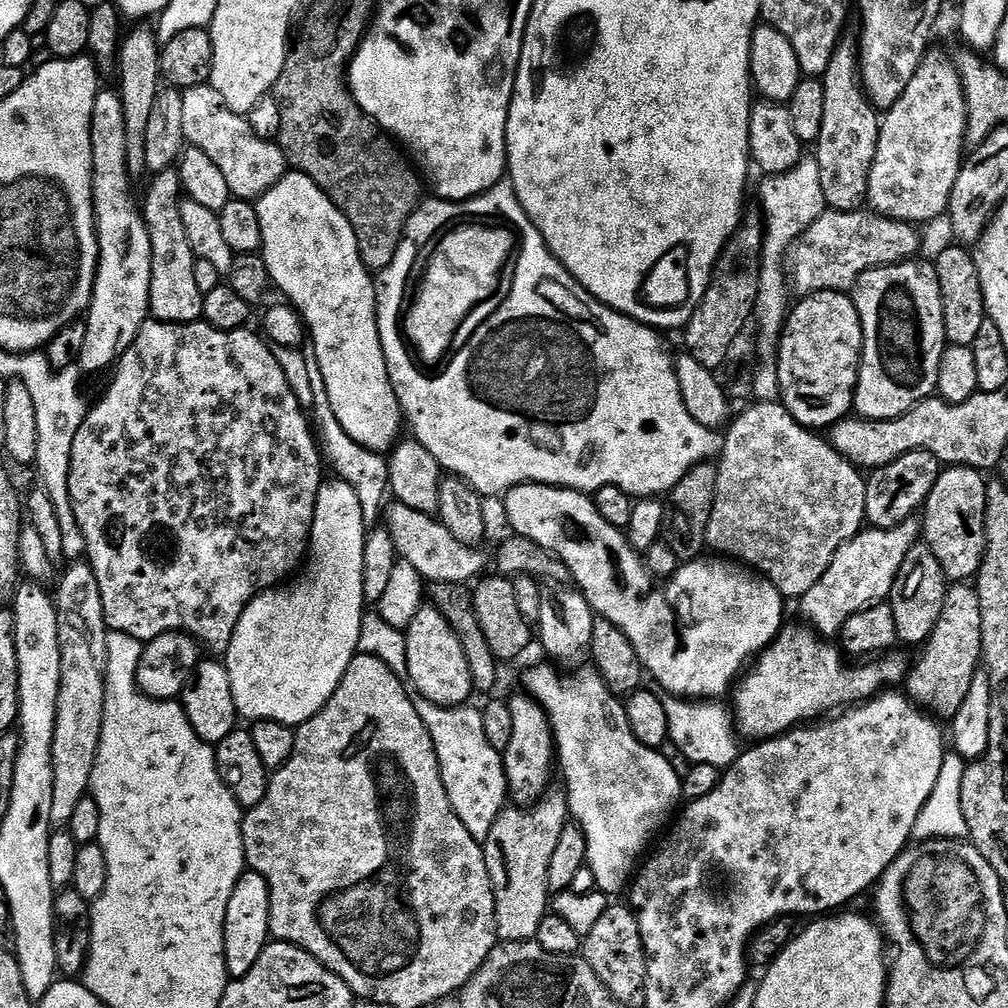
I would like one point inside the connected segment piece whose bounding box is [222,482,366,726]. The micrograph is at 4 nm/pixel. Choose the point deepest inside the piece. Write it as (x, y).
(284, 654)

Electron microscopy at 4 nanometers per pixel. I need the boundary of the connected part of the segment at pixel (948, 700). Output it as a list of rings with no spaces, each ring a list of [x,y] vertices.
[[[968,582],[953,583],[944,593],[942,614],[934,630],[919,649],[920,657],[911,661],[906,677],[908,699],[925,713],[944,722],[951,721],[962,702],[966,702],[972,681],[977,679],[982,664],[981,642],[980,599],[975,587]]]

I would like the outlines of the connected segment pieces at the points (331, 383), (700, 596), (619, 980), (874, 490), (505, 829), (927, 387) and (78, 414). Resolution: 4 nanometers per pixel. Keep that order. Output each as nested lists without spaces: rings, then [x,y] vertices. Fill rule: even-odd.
[[[288,174],[283,178],[277,179],[276,183],[255,201],[254,224],[260,231],[260,245],[262,249],[262,259],[264,268],[268,272],[268,279],[273,285],[277,284],[282,291],[288,295],[287,303],[299,313],[301,320],[306,325],[307,335],[312,335],[312,352],[316,355],[316,368],[320,371],[318,380],[324,383],[324,392],[328,395],[327,407],[331,409],[334,418],[340,424],[342,430],[346,432],[350,439],[361,447],[367,448],[371,452],[387,453],[389,449],[397,443],[396,437],[396,419],[401,419],[402,413],[396,403],[396,397],[392,391],[392,385],[385,373],[382,371],[381,365],[378,363],[378,337],[373,328],[374,320],[374,304],[368,301],[368,276],[369,273],[355,259],[354,261],[348,257],[348,252],[344,249],[344,244],[340,241],[340,236],[336,233],[336,228],[332,225],[332,220],[328,217],[328,208],[330,209],[330,201],[315,182],[306,176],[299,174]]]
[[[554,488],[554,504],[552,504],[552,506],[542,506],[542,508],[544,508],[544,512],[540,512],[540,518],[536,518],[536,520],[532,520],[532,522],[528,522],[528,524],[522,524],[522,522],[506,522],[506,524],[507,524],[507,527],[508,527],[508,528],[509,528],[509,529],[511,529],[511,531],[512,531],[512,532],[513,532],[513,533],[515,533],[515,535],[516,535],[516,536],[517,536],[517,537],[519,537],[519,539],[522,539],[522,540],[530,540],[530,541],[532,541],[532,543],[533,543],[533,545],[534,545],[534,543],[535,543],[535,542],[536,542],[536,541],[537,541],[537,540],[540,540],[540,542],[539,542],[539,544],[538,544],[538,545],[537,545],[537,546],[536,546],[536,548],[537,548],[537,549],[541,549],[541,547],[542,547],[542,545],[544,545],[544,544],[548,544],[548,546],[547,546],[547,547],[546,547],[546,549],[545,549],[545,552],[546,552],[546,551],[547,551],[547,550],[548,550],[548,549],[550,549],[550,548],[556,548],[556,550],[555,550],[555,552],[554,552],[554,553],[553,553],[553,554],[552,554],[552,556],[554,556],[554,555],[555,555],[555,554],[557,554],[557,552],[560,552],[560,555],[559,555],[559,556],[558,556],[558,557],[557,557],[557,558],[556,558],[556,560],[559,560],[559,559],[560,559],[560,557],[561,557],[561,556],[568,556],[568,562],[567,562],[567,564],[572,564],[572,568],[576,568],[576,576],[580,576],[580,580],[579,580],[579,582],[577,582],[577,583],[575,583],[575,587],[576,587],[576,588],[577,588],[577,589],[578,589],[578,588],[579,588],[579,587],[580,587],[580,586],[581,586],[581,585],[582,585],[582,584],[584,584],[584,586],[583,586],[583,587],[582,587],[582,589],[581,589],[581,590],[579,590],[579,591],[580,591],[580,592],[581,592],[581,593],[582,593],[582,592],[583,592],[583,590],[584,590],[584,589],[585,589],[585,588],[588,588],[588,590],[587,590],[587,592],[585,592],[585,593],[583,593],[583,594],[582,594],[582,596],[592,596],[592,602],[591,602],[591,603],[590,603],[590,604],[589,604],[589,606],[588,606],[588,608],[591,608],[591,606],[593,606],[593,604],[596,604],[596,606],[595,606],[595,607],[594,607],[594,608],[593,608],[593,610],[592,610],[592,612],[595,612],[595,611],[596,611],[596,610],[597,610],[597,608],[600,608],[600,610],[599,610],[599,611],[598,611],[598,612],[597,612],[597,613],[596,613],[596,616],[597,616],[597,617],[599,617],[599,619],[600,619],[600,620],[601,620],[601,621],[605,621],[605,619],[606,619],[606,617],[608,617],[608,616],[612,616],[612,619],[611,619],[611,620],[610,620],[610,621],[609,621],[609,624],[611,624],[611,622],[612,622],[612,621],[614,621],[614,620],[616,620],[616,623],[615,623],[615,624],[614,624],[614,627],[615,627],[615,626],[616,626],[616,625],[617,625],[617,624],[620,624],[620,627],[618,627],[618,629],[617,629],[617,630],[618,630],[618,631],[619,631],[619,632],[620,632],[620,633],[621,633],[621,634],[622,634],[622,635],[623,635],[623,634],[624,634],[624,633],[626,633],[626,632],[628,632],[628,635],[626,635],[626,637],[625,637],[625,639],[628,639],[628,638],[629,638],[629,637],[630,637],[630,636],[632,636],[632,639],[630,639],[630,641],[629,641],[629,642],[628,642],[628,643],[631,643],[631,642],[633,642],[633,641],[634,641],[634,640],[636,640],[636,647],[635,647],[635,648],[634,648],[634,649],[633,649],[633,651],[634,651],[634,652],[635,652],[635,653],[636,653],[636,658],[637,658],[637,660],[639,660],[639,661],[640,661],[640,666],[641,666],[641,669],[643,669],[643,671],[644,671],[644,672],[645,672],[645,673],[647,673],[647,675],[648,675],[648,672],[649,672],[649,674],[650,674],[650,675],[652,675],[652,676],[653,676],[653,678],[654,678],[654,679],[656,679],[656,684],[657,684],[657,686],[658,686],[658,687],[660,687],[660,688],[665,688],[665,690],[666,690],[666,691],[668,691],[668,692],[669,692],[669,694],[670,694],[670,695],[672,695],[672,696],[702,696],[702,697],[700,697],[700,698],[720,698],[720,697],[723,697],[723,696],[724,696],[724,695],[722,695],[722,694],[723,694],[723,692],[724,692],[724,691],[726,691],[726,690],[727,690],[727,688],[728,688],[728,683],[730,683],[730,684],[729,684],[729,688],[730,688],[730,685],[731,685],[731,684],[732,684],[732,683],[733,683],[733,681],[735,681],[735,680],[736,680],[736,679],[737,679],[737,677],[739,677],[739,676],[740,676],[740,675],[741,675],[741,672],[742,672],[742,669],[743,669],[743,668],[744,668],[744,667],[745,667],[745,665],[747,665],[747,664],[748,664],[748,663],[749,663],[749,661],[751,661],[751,660],[752,660],[752,659],[753,659],[753,657],[755,657],[755,656],[756,656],[756,655],[757,655],[757,654],[759,654],[759,653],[761,653],[761,652],[763,652],[763,651],[764,651],[764,649],[765,649],[765,648],[767,648],[767,647],[768,647],[768,645],[769,645],[769,644],[771,644],[771,643],[772,643],[772,641],[773,641],[773,640],[775,640],[775,639],[776,639],[776,637],[777,637],[777,636],[779,636],[779,635],[780,635],[780,633],[781,633],[781,631],[782,631],[782,625],[780,625],[780,623],[782,623],[782,622],[783,622],[783,620],[784,620],[784,604],[786,604],[786,600],[785,600],[785,597],[783,597],[783,596],[781,596],[781,595],[780,595],[780,593],[779,593],[779,592],[777,592],[777,591],[776,591],[776,589],[775,589],[775,588],[773,588],[773,587],[771,587],[771,586],[769,586],[769,585],[768,585],[768,584],[767,584],[767,583],[765,583],[765,581],[764,581],[764,580],[763,580],[763,579],[760,579],[760,578],[757,578],[757,577],[756,577],[756,576],[755,576],[755,575],[752,575],[752,574],[749,574],[749,573],[748,573],[748,572],[747,572],[747,571],[744,571],[744,570],[741,570],[741,569],[740,569],[740,568],[739,568],[739,567],[736,567],[736,566],[733,566],[733,565],[732,565],[732,564],[731,564],[731,563],[728,563],[728,562],[725,562],[725,561],[724,561],[724,560],[723,560],[723,559],[720,559],[720,558],[712,558],[712,559],[716,559],[716,560],[696,560],[696,559],[693,559],[693,560],[692,560],[692,561],[691,561],[691,562],[684,562],[684,563],[681,563],[681,564],[680,564],[680,565],[679,565],[679,568],[678,568],[678,569],[677,569],[677,571],[676,571],[676,572],[675,572],[675,573],[673,573],[673,575],[672,575],[672,576],[671,576],[671,577],[669,577],[669,578],[668,578],[668,579],[667,579],[667,580],[666,580],[666,583],[665,583],[665,584],[664,584],[664,585],[663,585],[663,586],[665,586],[665,588],[659,588],[659,587],[657,587],[657,588],[656,588],[656,589],[655,589],[655,590],[652,590],[652,600],[644,600],[644,604],[636,604],[636,562],[637,562],[637,561],[638,561],[638,560],[639,560],[639,558],[640,558],[640,556],[639,556],[639,555],[637,555],[637,553],[635,553],[635,552],[633,552],[633,551],[632,551],[632,549],[631,549],[631,547],[629,547],[629,545],[628,545],[628,544],[627,544],[627,543],[626,543],[626,536],[625,536],[625,533],[624,533],[624,532],[623,532],[623,531],[620,531],[620,530],[618,530],[618,529],[616,529],[616,527],[615,527],[615,526],[614,526],[614,525],[610,525],[610,524],[608,524],[608,523],[607,523],[607,521],[605,521],[605,520],[604,520],[604,519],[603,519],[603,517],[601,517],[601,516],[600,516],[600,515],[599,515],[599,513],[598,513],[598,512],[597,512],[597,511],[596,511],[596,506],[595,506],[595,503],[593,503],[593,501],[592,501],[592,500],[591,500],[591,499],[589,499],[589,497],[588,497],[588,496],[587,496],[587,495],[585,495],[585,493],[583,493],[583,492],[574,492],[574,491],[571,491],[571,490],[567,490],[567,489],[564,489],[564,488]],[[576,524],[588,524],[588,536],[592,536],[592,544],[576,544],[576,540],[568,540],[568,536],[576,536]],[[608,548],[612,548],[612,552],[616,552],[616,572],[612,572],[612,564],[608,564]],[[612,580],[616,580],[616,584],[620,584],[620,588],[624,588],[624,592],[616,592],[616,596],[612,596],[612,592],[608,592],[608,588],[612,588]]]
[[[613,903],[602,914],[594,928],[582,936],[583,963],[590,968],[609,996],[617,1002],[632,1000],[644,991],[646,957],[640,937],[640,921],[637,913]]]
[[[907,452],[885,468],[877,468],[867,477],[868,493],[864,519],[873,529],[898,528],[923,509],[938,475],[938,461],[928,452]]]
[[[552,792],[548,797],[545,795],[527,810],[512,806],[510,810],[508,808],[501,811],[492,824],[491,841],[502,844],[500,854],[503,855],[508,870],[506,885],[499,889],[496,896],[496,928],[501,941],[531,941],[540,928],[540,923],[549,915],[548,867],[554,846],[558,846],[558,838],[570,820],[568,801],[560,792],[559,794]]]
[[[901,262],[889,264],[886,268],[874,268],[871,272],[864,273],[855,285],[854,303],[856,314],[860,317],[860,332],[864,336],[864,342],[860,349],[860,370],[856,378],[856,391],[854,393],[854,412],[857,417],[865,420],[893,420],[902,414],[906,414],[915,405],[914,398],[920,401],[927,400],[933,395],[936,379],[940,377],[940,362],[936,356],[918,356],[918,372],[930,372],[932,376],[924,378],[918,392],[902,392],[898,388],[890,388],[890,382],[880,380],[882,372],[878,366],[878,354],[876,354],[876,304],[884,296],[886,288],[928,288],[934,283],[933,277],[928,276],[913,262]],[[874,324],[874,326],[868,326]]]
[[[37,350],[20,355],[20,368],[16,378],[29,392],[37,420],[37,456],[35,465],[40,466],[40,476],[44,479],[43,487],[53,502],[57,521],[61,526],[63,555],[68,558],[80,558],[85,555],[84,539],[76,526],[72,513],[72,503],[68,497],[66,483],[66,450],[71,449],[74,434],[82,426],[86,415],[86,403],[76,389],[76,378],[68,370],[52,372],[50,365],[44,361],[43,351]]]

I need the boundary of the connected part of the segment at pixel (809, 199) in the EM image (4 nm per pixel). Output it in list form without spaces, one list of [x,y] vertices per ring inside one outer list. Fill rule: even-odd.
[[[801,158],[789,172],[782,173],[778,178],[769,179],[764,188],[764,216],[766,223],[763,225],[764,242],[762,245],[765,253],[776,256],[779,252],[787,253],[813,220],[823,216],[826,211],[820,175],[815,159]]]

